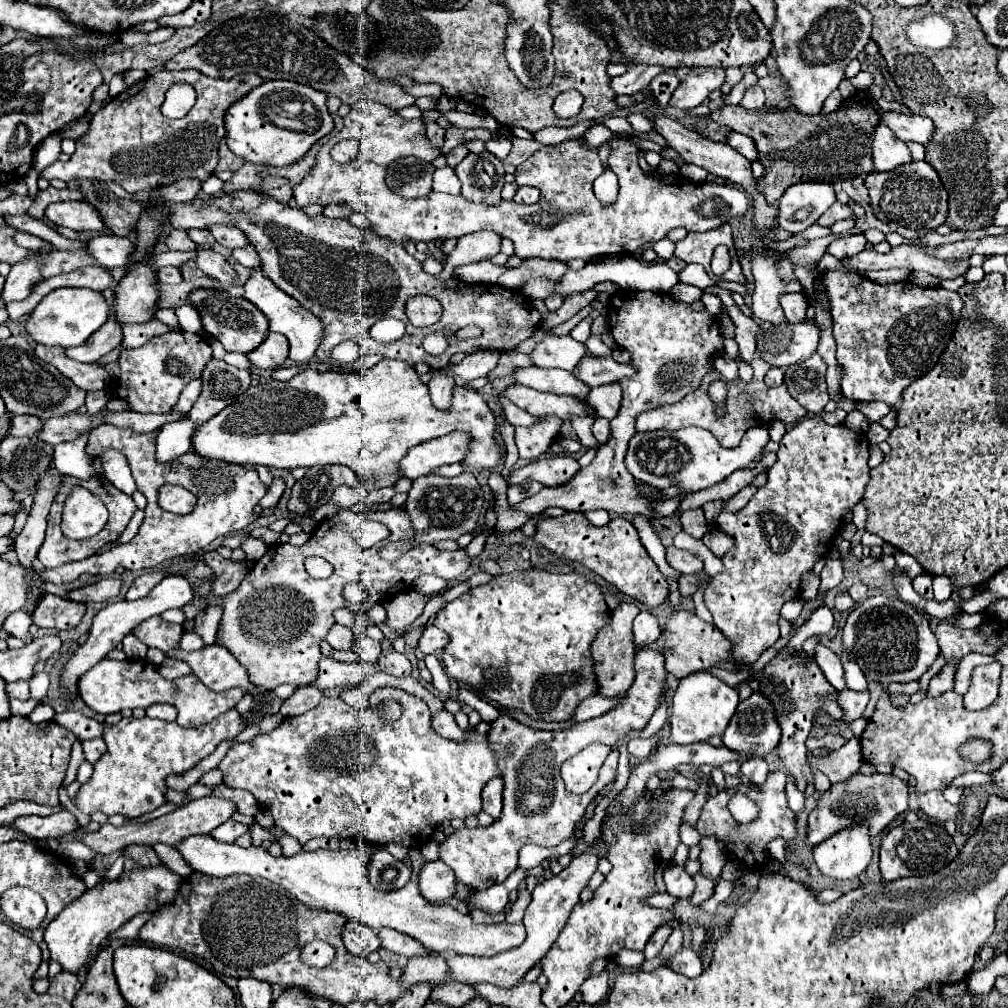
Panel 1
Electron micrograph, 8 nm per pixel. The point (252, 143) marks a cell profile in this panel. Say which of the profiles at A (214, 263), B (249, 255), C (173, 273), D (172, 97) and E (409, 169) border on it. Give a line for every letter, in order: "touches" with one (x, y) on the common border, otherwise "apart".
A: apart
B: apart
C: apart
D: apart
E: apart

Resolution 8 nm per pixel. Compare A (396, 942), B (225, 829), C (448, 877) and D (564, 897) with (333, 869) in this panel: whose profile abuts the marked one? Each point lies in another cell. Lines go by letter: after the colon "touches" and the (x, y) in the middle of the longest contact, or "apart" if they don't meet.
A: touches (407, 935)
B: touches (221, 841)
C: touches (421, 892)
D: touches (496, 953)

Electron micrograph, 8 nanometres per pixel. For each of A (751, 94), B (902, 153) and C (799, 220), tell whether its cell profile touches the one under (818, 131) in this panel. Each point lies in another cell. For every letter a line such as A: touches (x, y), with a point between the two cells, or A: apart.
A: touches (751, 108)
B: touches (870, 147)
C: touches (805, 181)

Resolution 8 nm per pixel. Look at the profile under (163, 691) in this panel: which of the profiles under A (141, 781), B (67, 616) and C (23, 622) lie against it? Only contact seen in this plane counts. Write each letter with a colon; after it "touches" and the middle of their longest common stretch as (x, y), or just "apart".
A: touches (206, 723)
B: apart
C: apart

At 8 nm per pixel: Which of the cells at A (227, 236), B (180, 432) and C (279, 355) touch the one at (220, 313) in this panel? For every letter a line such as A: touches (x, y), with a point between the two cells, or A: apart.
A: apart
B: apart
C: touches (259, 344)

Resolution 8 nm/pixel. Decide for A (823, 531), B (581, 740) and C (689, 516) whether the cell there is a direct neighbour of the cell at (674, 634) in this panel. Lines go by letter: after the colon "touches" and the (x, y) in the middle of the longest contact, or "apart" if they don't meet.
A: touches (726, 638)
B: touches (663, 657)
C: apart

